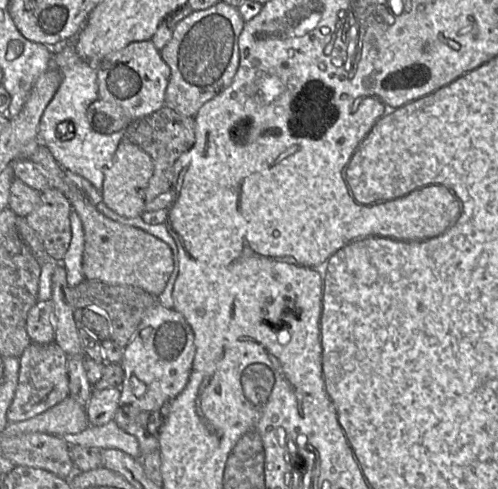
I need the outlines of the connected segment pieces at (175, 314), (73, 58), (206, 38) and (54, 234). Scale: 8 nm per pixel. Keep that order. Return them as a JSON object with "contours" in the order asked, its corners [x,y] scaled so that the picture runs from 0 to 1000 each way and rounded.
{"contours":[[[[321,620],[293,638],[265,695],[249,712],[241,740],[249,757],[249,775],[241,789],[243,810],[227,859],[239,875],[275,896],[281,941],[287,933],[319,920],[319,879],[329,861],[329,840],[339,822],[376,787],[390,728],[390,683],[382,665],[363,640],[347,630],[333,630]]],[[[135,106],[114,121],[116,137],[124,147],[124,166],[86,229],[76,286],[100,309],[127,346],[171,364],[201,391],[211,352],[225,335],[251,266],[205,274],[191,268],[175,243],[177,217],[199,202],[193,131],[179,131],[151,110]]],[[[446,2],[412,20],[388,22],[353,49],[343,82],[321,102],[343,143],[331,186],[333,217],[390,239],[408,213],[466,170],[480,137],[478,82],[490,51],[478,16]]],[[[108,382],[80,395],[78,417],[50,446],[82,491],[98,526],[122,538],[145,487],[145,419],[137,405]]]]}

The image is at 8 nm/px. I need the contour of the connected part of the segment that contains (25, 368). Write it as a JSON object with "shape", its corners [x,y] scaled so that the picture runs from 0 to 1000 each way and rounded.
{"shape":[[[108,699],[62,701],[38,730],[38,765],[30,806],[14,840],[18,865],[78,849],[139,810],[137,726]]]}

